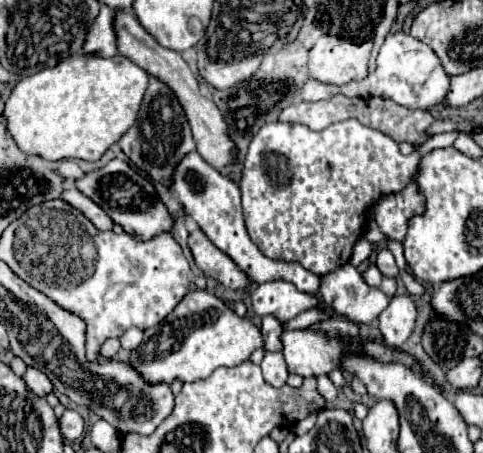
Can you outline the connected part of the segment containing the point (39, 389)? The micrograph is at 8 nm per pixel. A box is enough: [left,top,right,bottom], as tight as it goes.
[24,368,52,396]

